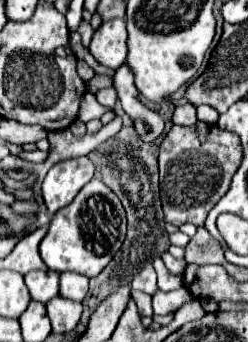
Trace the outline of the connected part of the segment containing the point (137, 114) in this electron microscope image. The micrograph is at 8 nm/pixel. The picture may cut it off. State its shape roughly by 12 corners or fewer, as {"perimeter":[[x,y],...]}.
{"perimeter":[[116,70],[114,88],[140,140],[156,142],[164,120],[140,102],[132,72]]}

